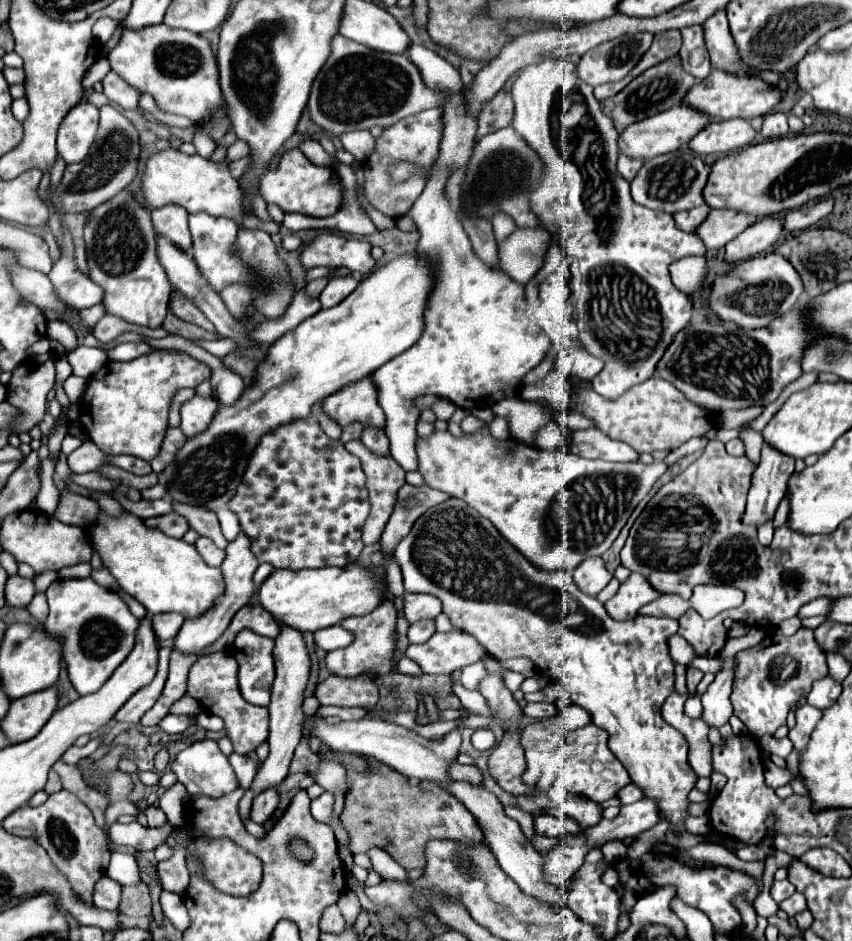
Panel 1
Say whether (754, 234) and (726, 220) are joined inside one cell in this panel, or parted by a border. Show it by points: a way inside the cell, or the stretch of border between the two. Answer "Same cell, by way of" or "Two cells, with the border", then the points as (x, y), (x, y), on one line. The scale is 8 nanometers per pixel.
Two cells, with the border (725, 248), (729, 241), (740, 235), (749, 225), (755, 223), (757, 219)

